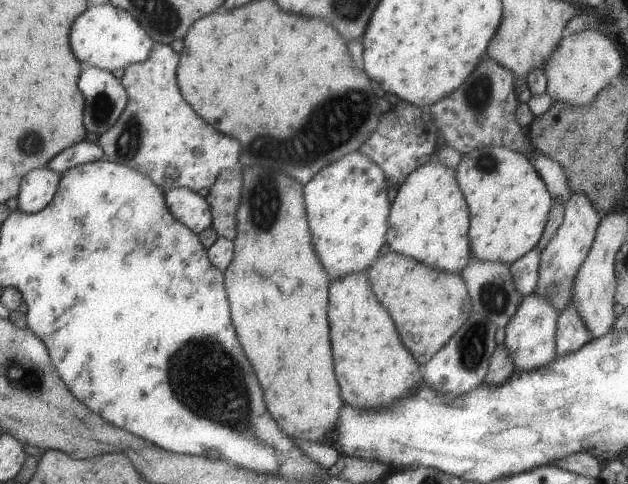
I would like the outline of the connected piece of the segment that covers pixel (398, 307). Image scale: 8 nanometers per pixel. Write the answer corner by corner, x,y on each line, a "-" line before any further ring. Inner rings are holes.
395,252
375,259
366,276
373,293
391,315
401,343
421,367
463,325
471,310
460,274
438,270

